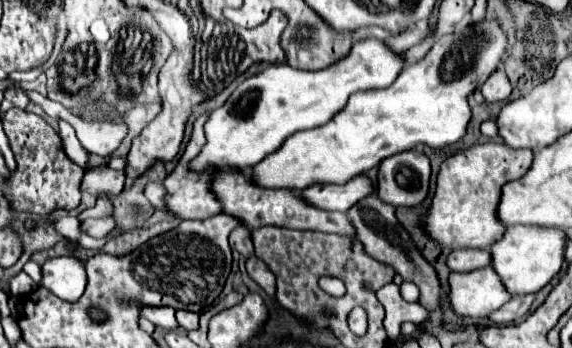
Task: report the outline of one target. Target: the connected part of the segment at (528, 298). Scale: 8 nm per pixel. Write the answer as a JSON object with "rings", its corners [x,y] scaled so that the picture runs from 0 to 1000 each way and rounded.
{"rings":[[[914,845],[914,851],[897,851],[879,885],[872,885],[872,897],[858,902],[858,925],[865,931],[893,931],[893,925],[907,925],[921,908],[921,897],[928,891],[928,874],[935,862],[935,845]]]}

